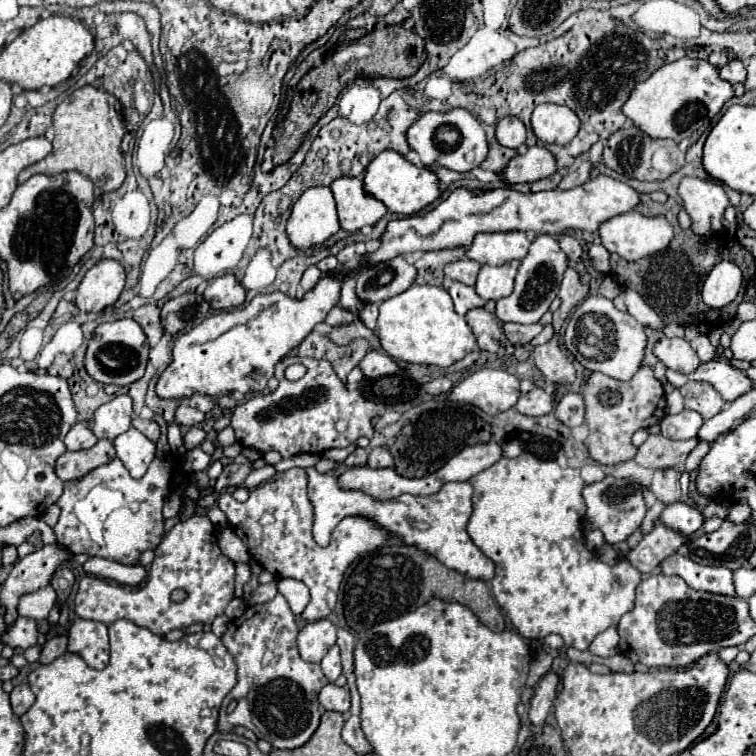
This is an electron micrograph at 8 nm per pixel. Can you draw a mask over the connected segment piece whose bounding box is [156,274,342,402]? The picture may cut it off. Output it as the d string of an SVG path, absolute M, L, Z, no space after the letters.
M324 274L320 278L320 284L316 284L310 292L306 292L306 296L302 300L294 300L282 292L260 294L244 308L208 316L202 324L198 324L196 328L192 328L176 338L174 348L172 348L172 362L156 382L158 398L182 402L194 394L218 396L218 394L226 394L226 392L242 392L242 394L262 392L266 388L266 382L274 376L276 362L280 362L290 350L294 350L312 332L312 328L324 320L324 316L330 312L330 308L338 304L340 286L342 286L342 276L334 278L332 274Z

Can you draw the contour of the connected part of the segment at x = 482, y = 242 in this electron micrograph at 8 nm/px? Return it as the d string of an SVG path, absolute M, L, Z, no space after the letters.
M500 232L500 234L478 234L468 246L466 258L480 264L500 266L510 260L522 260L528 252L526 232Z

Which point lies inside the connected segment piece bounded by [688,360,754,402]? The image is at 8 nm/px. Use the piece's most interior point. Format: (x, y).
(729, 381)

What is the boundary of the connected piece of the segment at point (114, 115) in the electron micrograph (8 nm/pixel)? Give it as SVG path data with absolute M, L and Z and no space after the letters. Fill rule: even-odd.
M82 86L74 90L56 108L54 130L56 130L56 136L52 140L52 146L54 146L52 152L44 160L22 170L18 176L18 184L24 184L34 174L52 176L52 174L76 170L92 178L94 188L100 194L112 192L122 186L126 172L124 172L124 154L120 150L120 142L126 134L126 128L124 128L120 106L112 102L112 96L106 90L96 86Z

